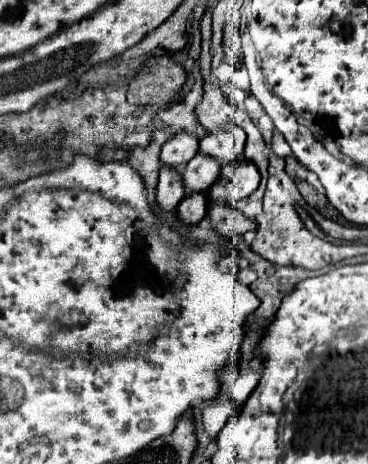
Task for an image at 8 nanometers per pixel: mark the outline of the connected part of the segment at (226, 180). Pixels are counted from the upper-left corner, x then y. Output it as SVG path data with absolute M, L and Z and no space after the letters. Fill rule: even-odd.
M249 161L241 165L225 165L221 169L219 179L211 185L207 191L207 199L211 203L225 201L227 205L237 205L241 199L249 197L253 191L257 191L261 181L261 175L257 167Z

